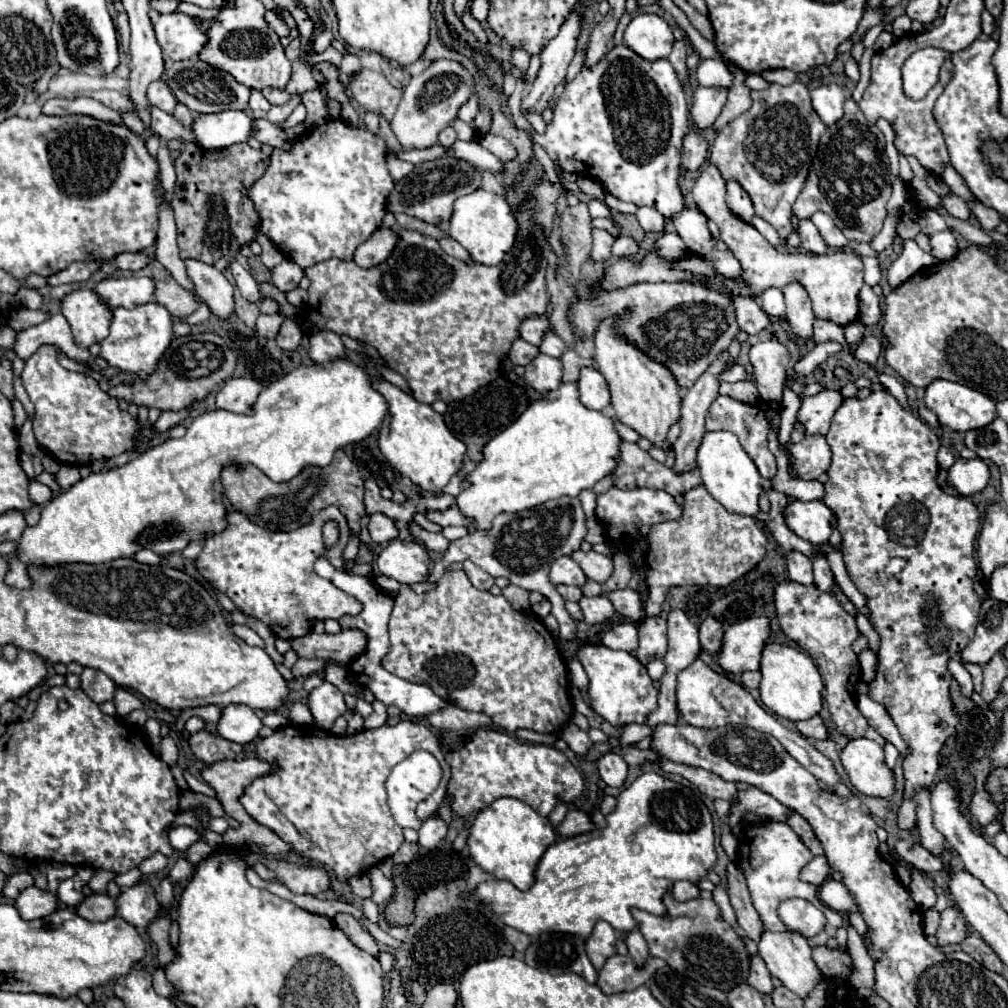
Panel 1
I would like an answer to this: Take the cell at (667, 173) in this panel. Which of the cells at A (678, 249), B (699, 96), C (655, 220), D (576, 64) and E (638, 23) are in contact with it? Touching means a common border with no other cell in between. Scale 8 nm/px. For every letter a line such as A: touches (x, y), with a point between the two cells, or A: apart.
A: touches (682, 239)
B: touches (688, 118)
C: touches (654, 209)
D: touches (574, 76)
E: touches (640, 55)

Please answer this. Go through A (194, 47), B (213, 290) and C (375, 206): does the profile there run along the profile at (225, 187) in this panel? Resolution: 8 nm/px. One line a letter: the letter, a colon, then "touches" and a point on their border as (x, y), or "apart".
A: apart
B: touches (199, 261)
C: touches (250, 199)

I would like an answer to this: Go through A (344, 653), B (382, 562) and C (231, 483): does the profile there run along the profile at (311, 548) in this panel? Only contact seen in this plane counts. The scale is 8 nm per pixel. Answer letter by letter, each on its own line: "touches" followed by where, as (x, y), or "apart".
A: touches (300, 635)
B: apart
C: touches (303, 525)

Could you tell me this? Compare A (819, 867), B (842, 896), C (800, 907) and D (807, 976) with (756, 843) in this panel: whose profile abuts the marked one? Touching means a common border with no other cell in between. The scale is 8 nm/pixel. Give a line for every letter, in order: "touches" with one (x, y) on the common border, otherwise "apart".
A: touches (806, 881)
B: touches (825, 903)
C: touches (816, 907)
D: touches (774, 930)

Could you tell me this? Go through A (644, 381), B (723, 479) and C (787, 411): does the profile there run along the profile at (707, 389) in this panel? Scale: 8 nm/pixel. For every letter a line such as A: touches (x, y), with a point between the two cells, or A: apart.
A: touches (680, 405)
B: touches (697, 449)
C: apart

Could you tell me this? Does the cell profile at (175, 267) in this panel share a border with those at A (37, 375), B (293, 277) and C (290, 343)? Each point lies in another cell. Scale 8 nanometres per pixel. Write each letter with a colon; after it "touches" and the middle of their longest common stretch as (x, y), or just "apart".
A: apart
B: apart
C: apart

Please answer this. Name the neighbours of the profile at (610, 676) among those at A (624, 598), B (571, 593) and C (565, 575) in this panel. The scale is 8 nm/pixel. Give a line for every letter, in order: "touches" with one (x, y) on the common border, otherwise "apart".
A: apart
B: apart
C: apart

